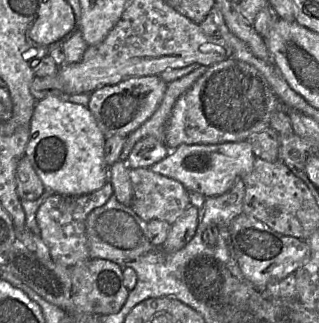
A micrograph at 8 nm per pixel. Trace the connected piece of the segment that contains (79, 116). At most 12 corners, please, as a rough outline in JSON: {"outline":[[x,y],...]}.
{"outline":[[36,101],[25,156],[46,190],[109,181],[88,107]]}

